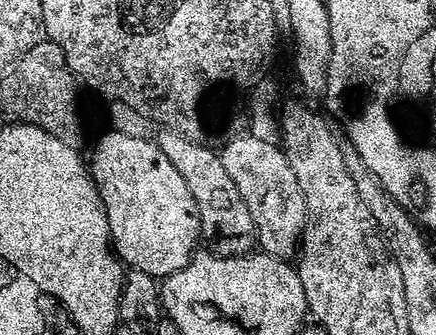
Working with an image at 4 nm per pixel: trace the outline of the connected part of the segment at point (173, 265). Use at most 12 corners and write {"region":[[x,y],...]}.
{"region":[[107,130],[88,166],[127,268],[184,269],[202,226],[157,142]]}

